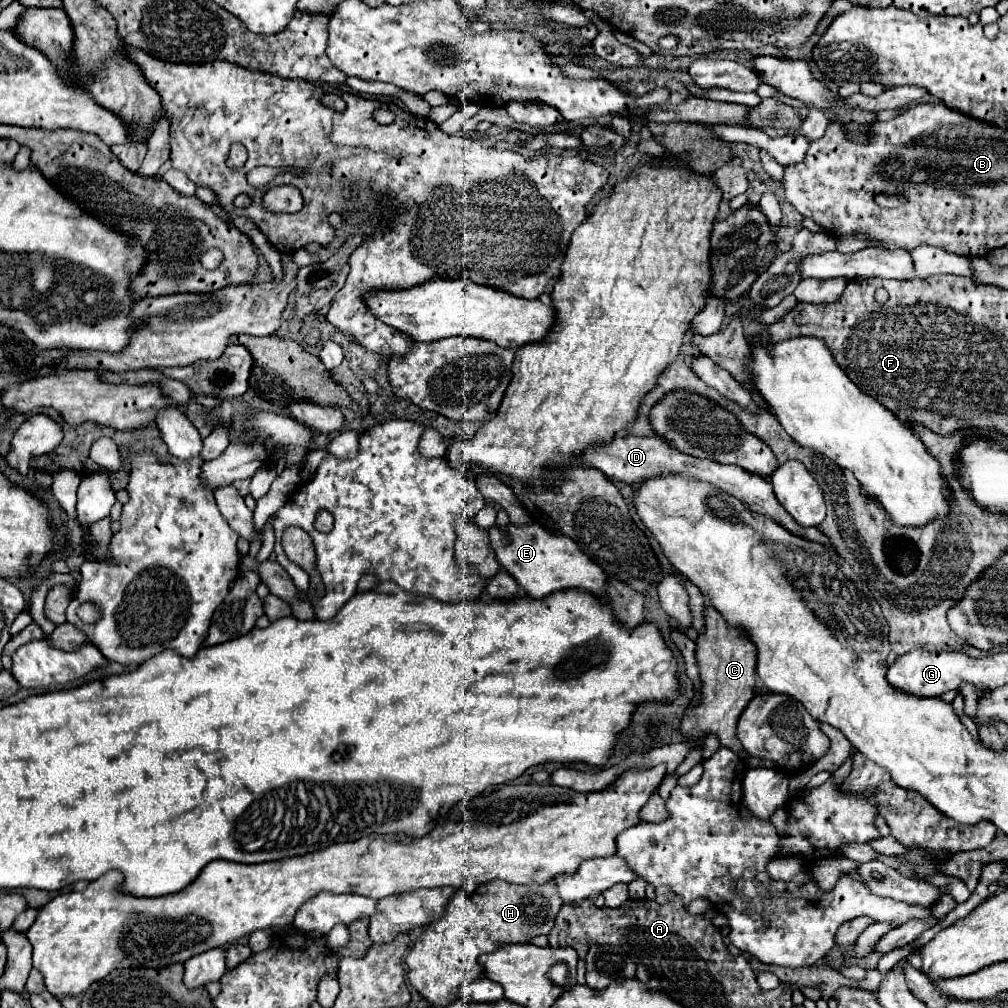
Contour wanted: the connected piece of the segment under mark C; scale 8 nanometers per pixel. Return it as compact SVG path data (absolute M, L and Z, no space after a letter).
M705 603L705 627L699 631L695 643L695 657L703 679L703 697L697 709L685 713L681 731L689 741L697 741L713 731L719 735L723 747L731 747L731 721L737 721L739 713L753 699L757 647L753 647L753 641L745 639L737 627L729 627L729 623L725 623L723 615L711 607L711 603Z

